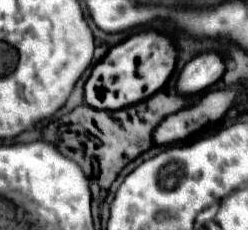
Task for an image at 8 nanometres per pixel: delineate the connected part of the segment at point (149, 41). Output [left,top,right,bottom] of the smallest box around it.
[84,31,178,111]

